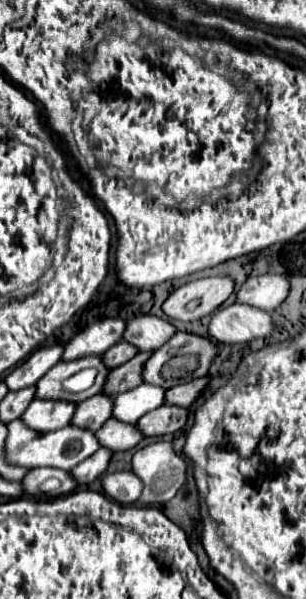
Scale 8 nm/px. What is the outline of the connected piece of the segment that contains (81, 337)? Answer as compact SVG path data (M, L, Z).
M106 318L100 322L94 322L80 334L76 334L64 350L62 360L76 360L88 354L104 354L110 346L122 340L126 322L122 318Z

